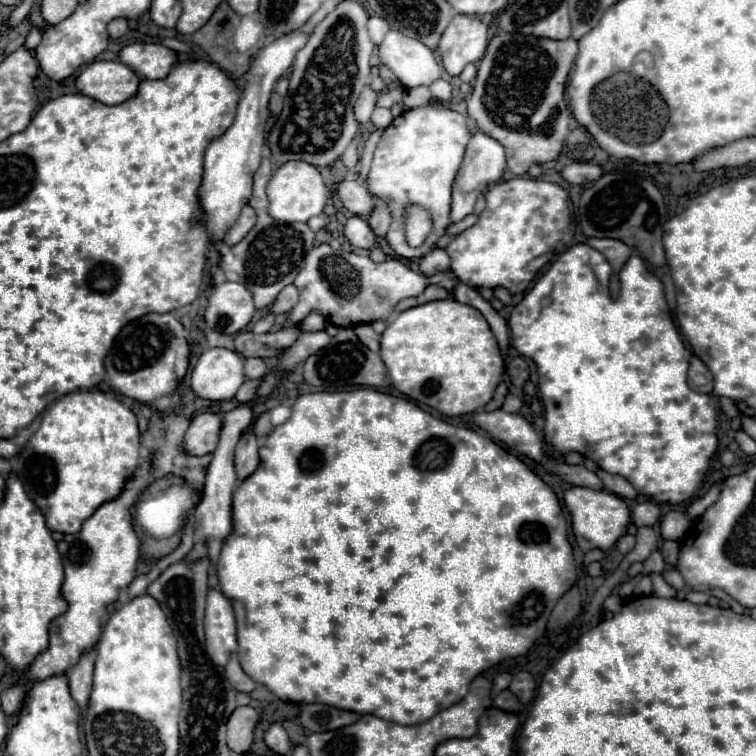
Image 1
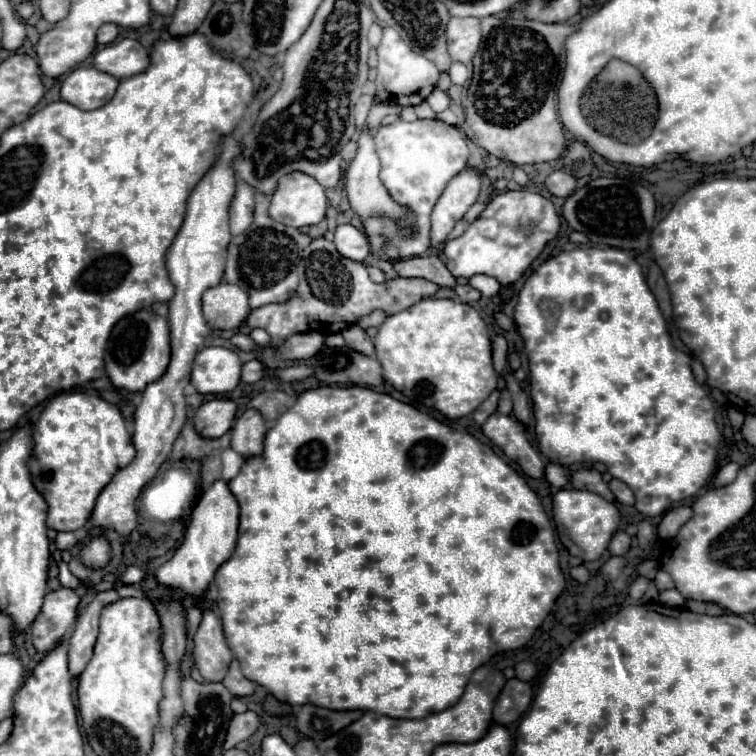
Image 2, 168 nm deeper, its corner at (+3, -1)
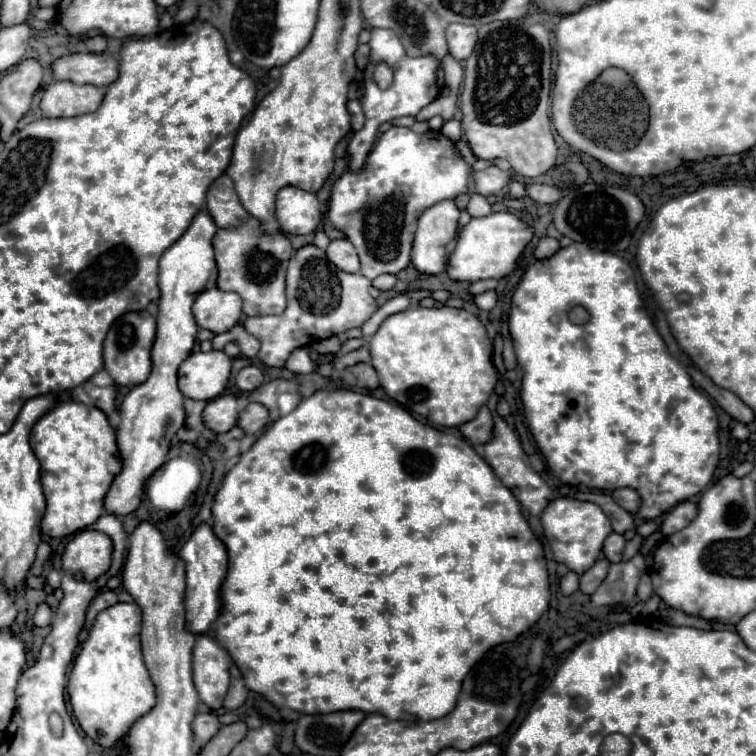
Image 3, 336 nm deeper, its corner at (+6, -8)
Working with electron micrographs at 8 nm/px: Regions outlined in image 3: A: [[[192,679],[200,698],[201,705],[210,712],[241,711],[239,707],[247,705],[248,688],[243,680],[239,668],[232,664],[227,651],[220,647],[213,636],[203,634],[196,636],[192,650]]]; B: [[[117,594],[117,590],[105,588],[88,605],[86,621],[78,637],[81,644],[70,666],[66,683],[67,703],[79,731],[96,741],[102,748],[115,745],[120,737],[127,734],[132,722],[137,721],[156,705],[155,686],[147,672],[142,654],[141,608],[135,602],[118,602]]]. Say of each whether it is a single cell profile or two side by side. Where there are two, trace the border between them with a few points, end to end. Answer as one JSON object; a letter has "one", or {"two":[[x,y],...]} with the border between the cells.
{"A":{"two":[[231,663],[229,666],[229,686],[222,703],[223,710]]},"B":{"two":[[117,602],[101,610],[94,617],[86,637],[80,642]]}}

